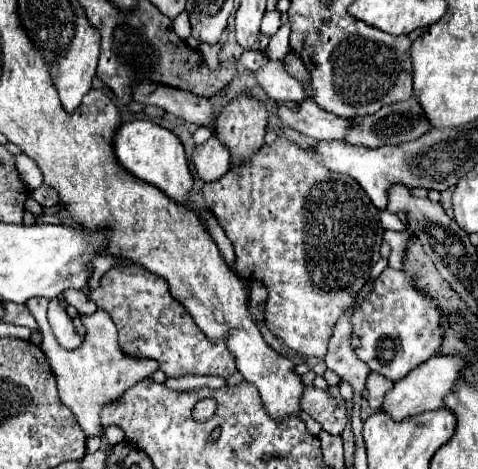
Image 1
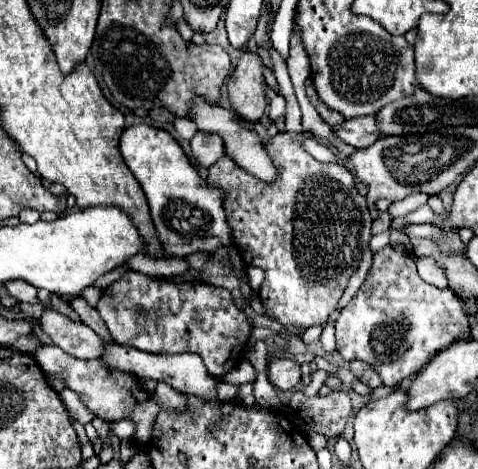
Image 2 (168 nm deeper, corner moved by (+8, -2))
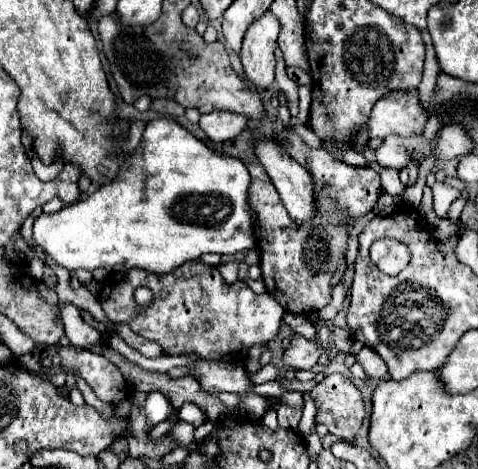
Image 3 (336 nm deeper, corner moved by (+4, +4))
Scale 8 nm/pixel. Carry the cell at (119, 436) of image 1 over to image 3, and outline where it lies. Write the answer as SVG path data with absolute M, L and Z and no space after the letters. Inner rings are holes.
M150 392L146 402L140 406L140 410L144 412L144 416L150 422L150 426L156 426L158 422L162 422L162 420L166 420L170 416L172 406L170 406L170 402L168 402L168 398L164 394Z

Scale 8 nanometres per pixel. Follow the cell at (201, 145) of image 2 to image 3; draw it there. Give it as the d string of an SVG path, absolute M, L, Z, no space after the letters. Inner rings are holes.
M212 112L200 118L200 128L214 144L224 144L236 138L248 124L246 116L230 112Z

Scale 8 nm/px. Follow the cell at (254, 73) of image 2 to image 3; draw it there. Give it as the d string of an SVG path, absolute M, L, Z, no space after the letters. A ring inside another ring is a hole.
M266 12L254 20L244 36L240 60L248 82L256 88L270 88L274 84L274 44L278 40L280 24Z

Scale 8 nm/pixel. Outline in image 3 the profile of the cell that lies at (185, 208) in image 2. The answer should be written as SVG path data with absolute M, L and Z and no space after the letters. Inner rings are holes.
M156 118L146 124L140 146L110 184L99 187L72 206L64 206L54 214L42 212L36 218L32 230L32 248L42 250L54 260L54 264L66 268L68 272L94 272L96 268L124 272L128 268L142 268L154 274L168 274L206 252L244 252L256 244L246 204L248 184L250 174L240 160L228 156L224 158L222 154L212 152L178 122Z

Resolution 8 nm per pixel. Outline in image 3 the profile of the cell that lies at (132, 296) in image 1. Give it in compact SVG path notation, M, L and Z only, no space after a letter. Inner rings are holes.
M190 262L176 272L170 272L168 276L156 276L154 274L154 302L150 308L144 308L142 312L134 304L134 290L140 286L148 286L152 280L152 272L144 272L138 268L132 268L128 272L110 274L98 292L98 300L108 316L110 322L122 324L126 322L136 334L140 334L146 340L152 340L162 346L166 354L198 354L204 360L224 360L232 364L244 364L248 358L248 350L254 344L266 344L278 334L280 318L284 314L284 308L280 310L280 304L270 294L254 294L244 282L234 282L232 286L226 284L220 276L220 272L214 266L206 266L202 262Z

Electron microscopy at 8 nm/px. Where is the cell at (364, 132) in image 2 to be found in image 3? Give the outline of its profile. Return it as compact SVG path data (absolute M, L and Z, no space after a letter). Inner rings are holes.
M418 90L390 92L376 102L368 118L370 138L386 138L390 134L414 136L422 134L428 116L418 100Z

